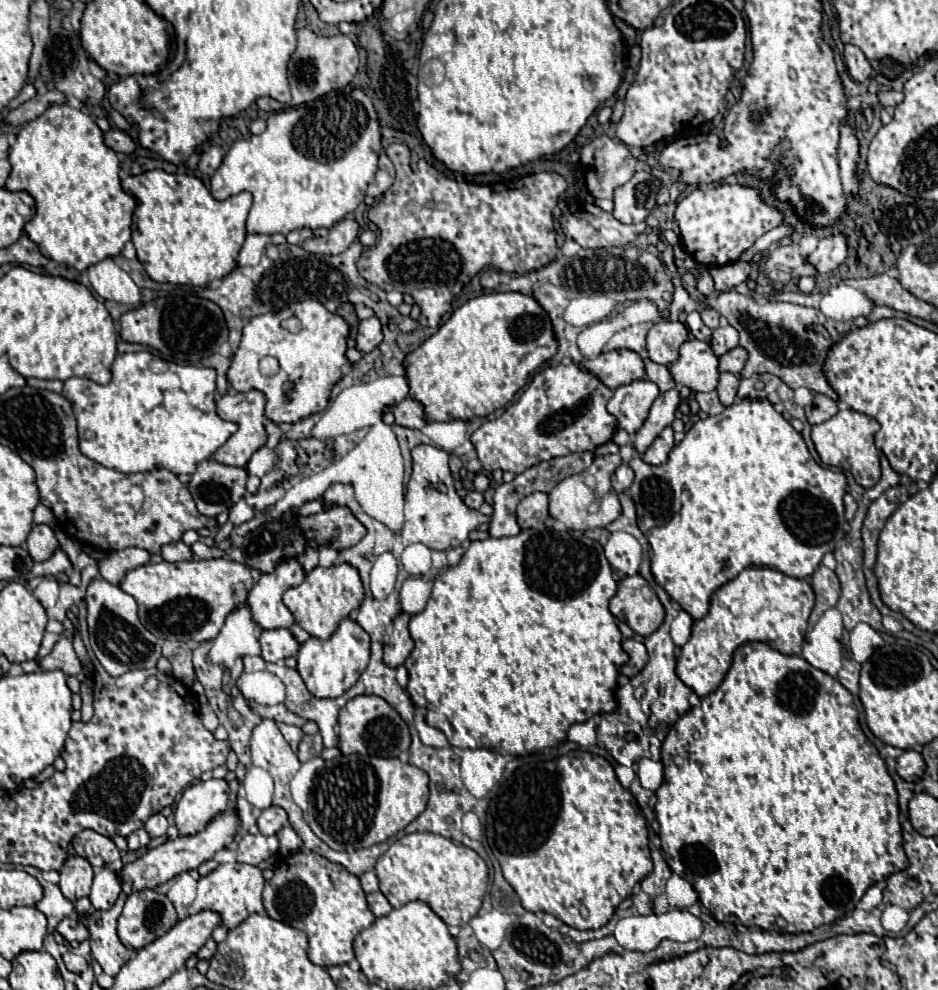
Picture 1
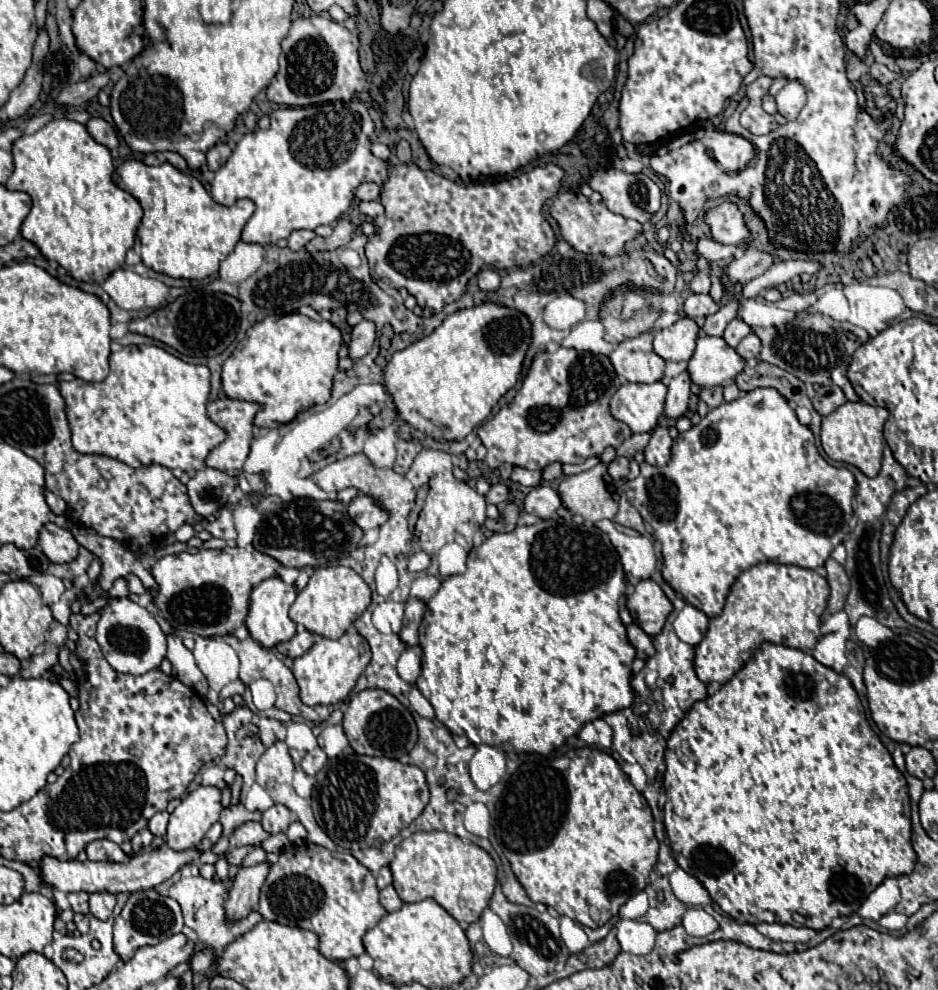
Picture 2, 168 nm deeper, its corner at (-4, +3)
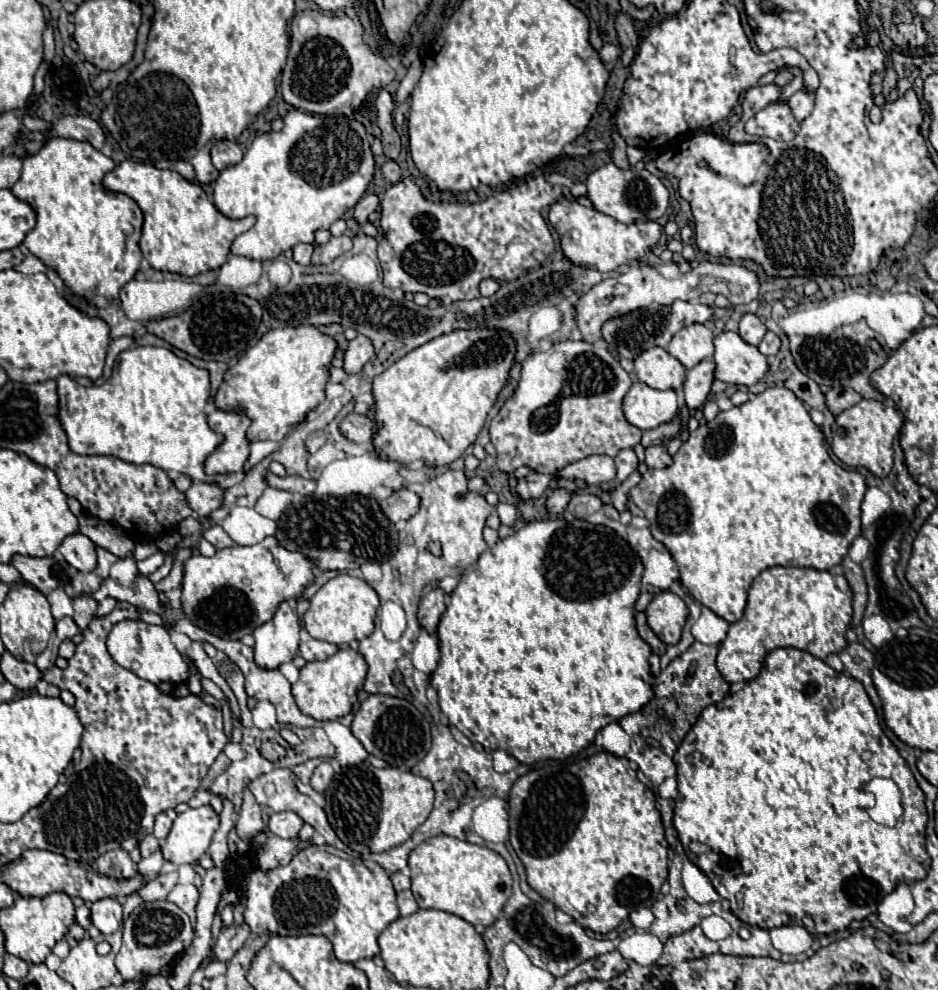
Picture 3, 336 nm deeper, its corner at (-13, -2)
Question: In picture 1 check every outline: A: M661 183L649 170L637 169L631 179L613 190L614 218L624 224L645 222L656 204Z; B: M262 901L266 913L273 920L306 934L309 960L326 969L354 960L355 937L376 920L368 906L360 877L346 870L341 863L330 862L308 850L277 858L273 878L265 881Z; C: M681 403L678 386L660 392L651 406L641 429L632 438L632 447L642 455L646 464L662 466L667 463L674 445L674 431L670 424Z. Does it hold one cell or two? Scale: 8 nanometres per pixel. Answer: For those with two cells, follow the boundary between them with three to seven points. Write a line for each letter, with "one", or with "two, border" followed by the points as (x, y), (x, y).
A: one
B: one
C: two, border (669, 425), (654, 438), (641, 454)

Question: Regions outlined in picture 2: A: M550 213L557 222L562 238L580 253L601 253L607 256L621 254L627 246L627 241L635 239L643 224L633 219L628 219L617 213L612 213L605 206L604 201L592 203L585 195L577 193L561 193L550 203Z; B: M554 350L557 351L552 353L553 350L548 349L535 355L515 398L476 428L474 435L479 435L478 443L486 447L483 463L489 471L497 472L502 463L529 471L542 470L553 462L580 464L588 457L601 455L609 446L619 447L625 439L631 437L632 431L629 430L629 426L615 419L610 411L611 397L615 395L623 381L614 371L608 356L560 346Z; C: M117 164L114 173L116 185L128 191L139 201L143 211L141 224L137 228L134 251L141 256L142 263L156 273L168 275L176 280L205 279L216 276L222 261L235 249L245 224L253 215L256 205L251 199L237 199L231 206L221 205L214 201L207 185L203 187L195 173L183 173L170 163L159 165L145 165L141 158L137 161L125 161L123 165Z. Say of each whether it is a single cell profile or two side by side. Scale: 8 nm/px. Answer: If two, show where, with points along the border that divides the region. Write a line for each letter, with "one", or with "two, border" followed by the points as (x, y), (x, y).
A: one
B: one
C: one

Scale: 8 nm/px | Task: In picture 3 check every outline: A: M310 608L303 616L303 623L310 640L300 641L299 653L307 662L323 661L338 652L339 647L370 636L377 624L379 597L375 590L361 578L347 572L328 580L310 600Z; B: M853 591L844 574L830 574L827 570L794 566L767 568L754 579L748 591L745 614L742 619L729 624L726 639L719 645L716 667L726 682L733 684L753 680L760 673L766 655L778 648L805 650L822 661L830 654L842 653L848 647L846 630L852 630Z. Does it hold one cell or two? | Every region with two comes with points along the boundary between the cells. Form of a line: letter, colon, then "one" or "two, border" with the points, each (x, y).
A: two, border (311, 638), (315, 637), (329, 641), (335, 643), (338, 647)
B: one

